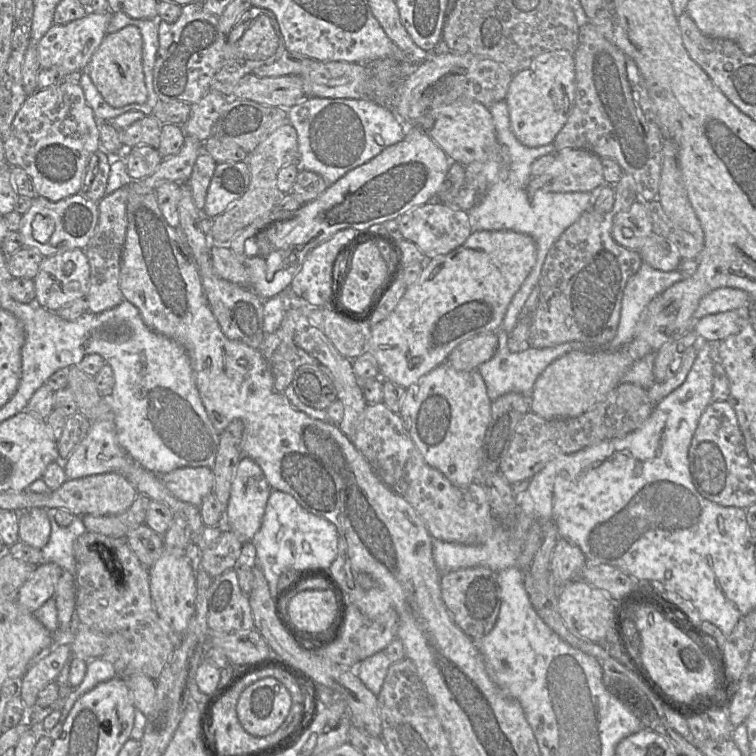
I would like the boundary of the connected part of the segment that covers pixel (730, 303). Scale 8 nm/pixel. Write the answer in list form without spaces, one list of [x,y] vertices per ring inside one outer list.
[[[723,287],[711,291],[699,302],[694,312],[694,320],[701,319],[707,315],[726,312],[729,310],[744,311],[751,296],[736,288]]]

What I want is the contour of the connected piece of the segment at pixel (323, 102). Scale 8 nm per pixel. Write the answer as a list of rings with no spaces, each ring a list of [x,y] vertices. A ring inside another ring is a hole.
[[[305,97],[287,109],[288,122],[294,127],[298,140],[298,172],[308,170],[320,175],[327,185],[339,180],[350,170],[368,162],[388,146],[400,142],[409,124],[402,121],[393,109],[369,99],[332,99]]]

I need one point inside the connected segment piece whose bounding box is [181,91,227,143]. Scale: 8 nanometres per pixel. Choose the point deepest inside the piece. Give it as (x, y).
(204, 113)

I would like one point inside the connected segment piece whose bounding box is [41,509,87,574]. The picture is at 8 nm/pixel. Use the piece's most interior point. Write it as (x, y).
(59, 549)

